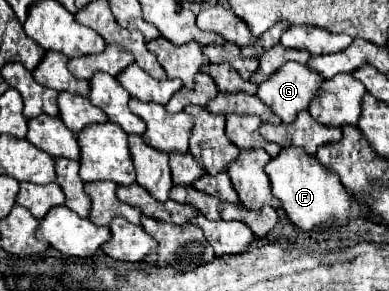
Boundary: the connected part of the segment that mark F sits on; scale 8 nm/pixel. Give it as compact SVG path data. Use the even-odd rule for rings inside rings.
M290 146L290 150L280 150L278 156L270 158L266 174L270 176L274 196L282 202L288 218L300 230L324 230L330 224L346 226L348 210L352 206L350 192L338 182L338 176L332 170L318 162L318 158L310 158L304 150L294 150Z

